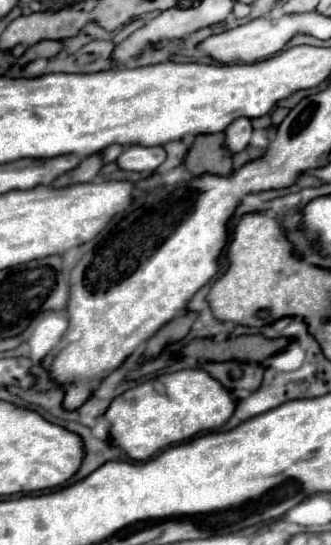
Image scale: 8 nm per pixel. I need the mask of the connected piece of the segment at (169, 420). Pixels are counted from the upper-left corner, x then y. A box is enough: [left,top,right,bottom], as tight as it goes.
[104,370,234,460]

